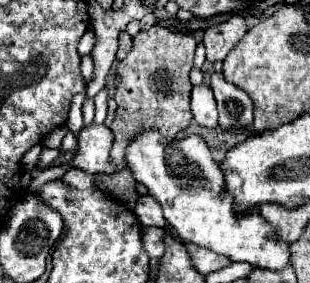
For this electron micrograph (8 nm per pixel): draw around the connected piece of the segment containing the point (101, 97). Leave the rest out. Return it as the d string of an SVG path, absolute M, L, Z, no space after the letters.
M103 88L95 95L95 125L101 125L105 119L107 101L109 101L109 89Z

